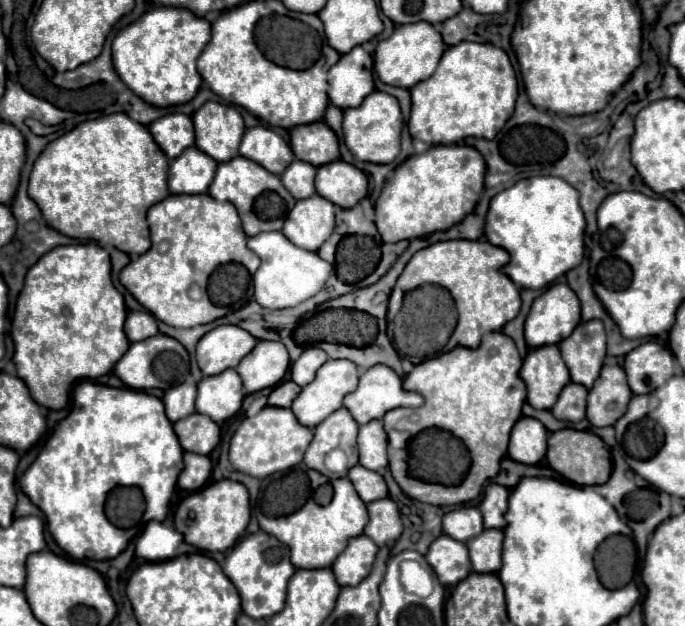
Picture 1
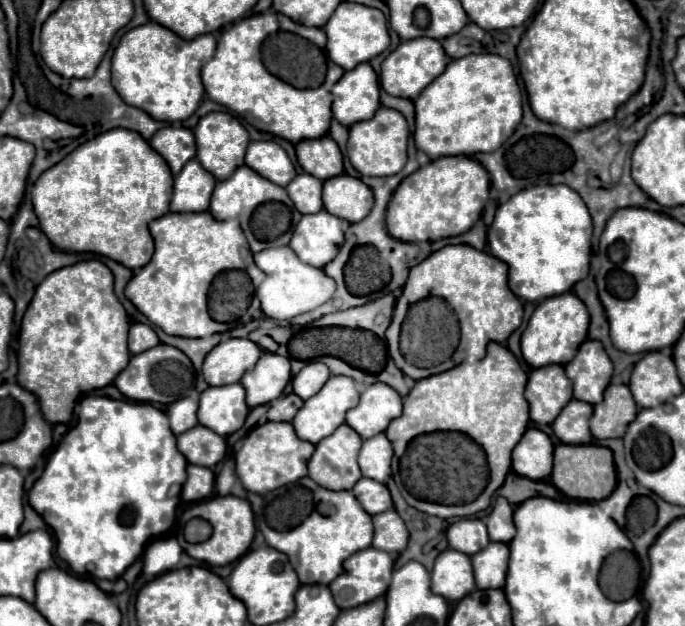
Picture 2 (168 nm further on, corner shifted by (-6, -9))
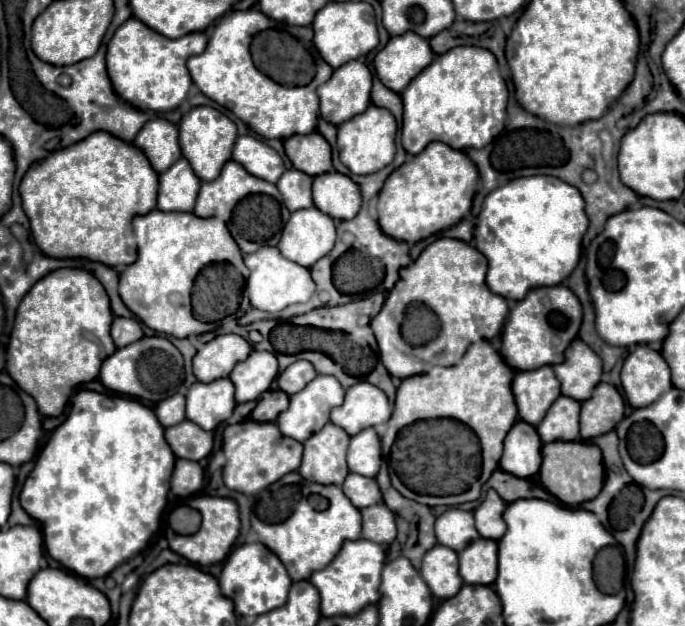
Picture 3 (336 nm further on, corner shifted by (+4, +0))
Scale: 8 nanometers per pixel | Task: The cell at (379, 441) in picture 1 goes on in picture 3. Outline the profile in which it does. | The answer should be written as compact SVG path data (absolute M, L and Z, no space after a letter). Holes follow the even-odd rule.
M365 429L351 437L347 465L353 473L375 477L381 465L381 441L375 429Z

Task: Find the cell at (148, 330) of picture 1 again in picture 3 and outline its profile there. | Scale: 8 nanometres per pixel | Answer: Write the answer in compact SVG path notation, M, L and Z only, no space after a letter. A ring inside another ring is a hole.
M115 317L111 325L111 337L117 347L125 347L133 341L139 341L143 337L141 325L135 319L125 319L125 317Z

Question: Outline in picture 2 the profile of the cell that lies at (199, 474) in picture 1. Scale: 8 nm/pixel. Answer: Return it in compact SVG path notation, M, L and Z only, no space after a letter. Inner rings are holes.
M187 466L187 482L183 486L183 500L201 502L215 492L215 472L205 466Z

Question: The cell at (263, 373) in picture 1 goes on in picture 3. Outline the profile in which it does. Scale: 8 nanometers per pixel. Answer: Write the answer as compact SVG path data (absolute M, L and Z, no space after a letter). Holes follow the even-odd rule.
M253 351L243 363L237 363L235 369L229 375L229 379L235 385L237 403L245 403L245 401L257 399L263 391L267 391L271 387L271 381L275 377L277 377L277 357L273 353L267 353L267 351Z

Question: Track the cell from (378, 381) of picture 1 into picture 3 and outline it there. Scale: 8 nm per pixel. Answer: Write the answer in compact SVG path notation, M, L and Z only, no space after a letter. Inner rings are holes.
M359 381L357 385L349 387L343 405L331 409L331 423L345 429L345 433L351 437L367 427L387 423L389 417L391 405L387 395L367 381Z

